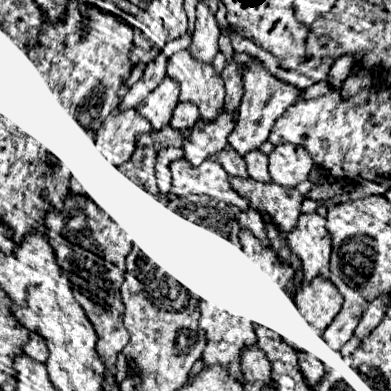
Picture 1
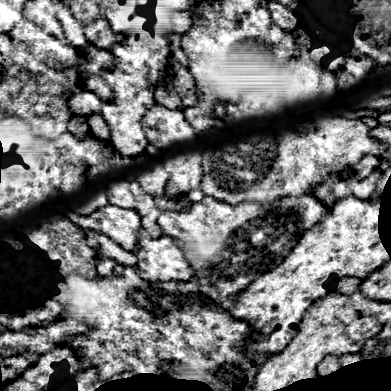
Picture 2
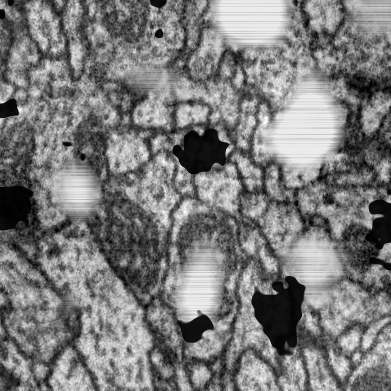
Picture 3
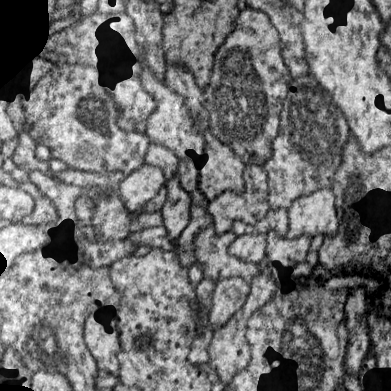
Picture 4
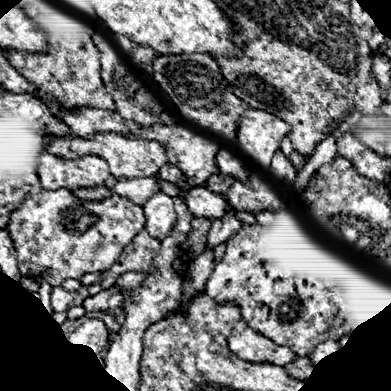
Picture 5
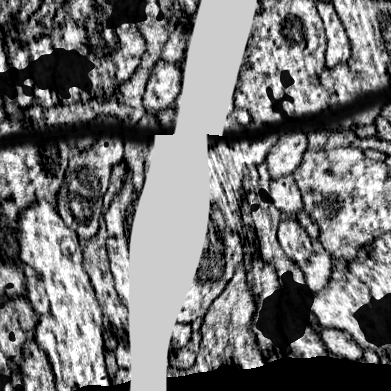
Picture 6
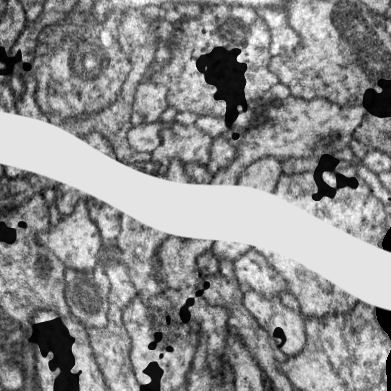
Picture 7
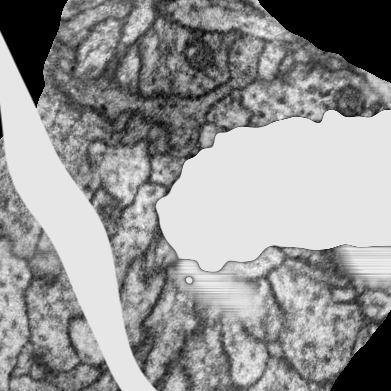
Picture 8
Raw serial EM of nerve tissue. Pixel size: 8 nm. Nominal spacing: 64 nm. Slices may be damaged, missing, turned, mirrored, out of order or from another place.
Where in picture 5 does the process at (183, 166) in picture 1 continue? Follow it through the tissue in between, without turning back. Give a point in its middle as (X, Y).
(191, 148)

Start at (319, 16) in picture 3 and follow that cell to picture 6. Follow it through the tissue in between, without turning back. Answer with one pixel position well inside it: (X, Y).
(339, 49)

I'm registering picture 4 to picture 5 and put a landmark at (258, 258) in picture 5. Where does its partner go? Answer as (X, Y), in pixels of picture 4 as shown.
(162, 284)

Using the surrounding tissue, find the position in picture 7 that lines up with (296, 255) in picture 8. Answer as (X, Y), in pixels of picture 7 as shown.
(287, 163)

